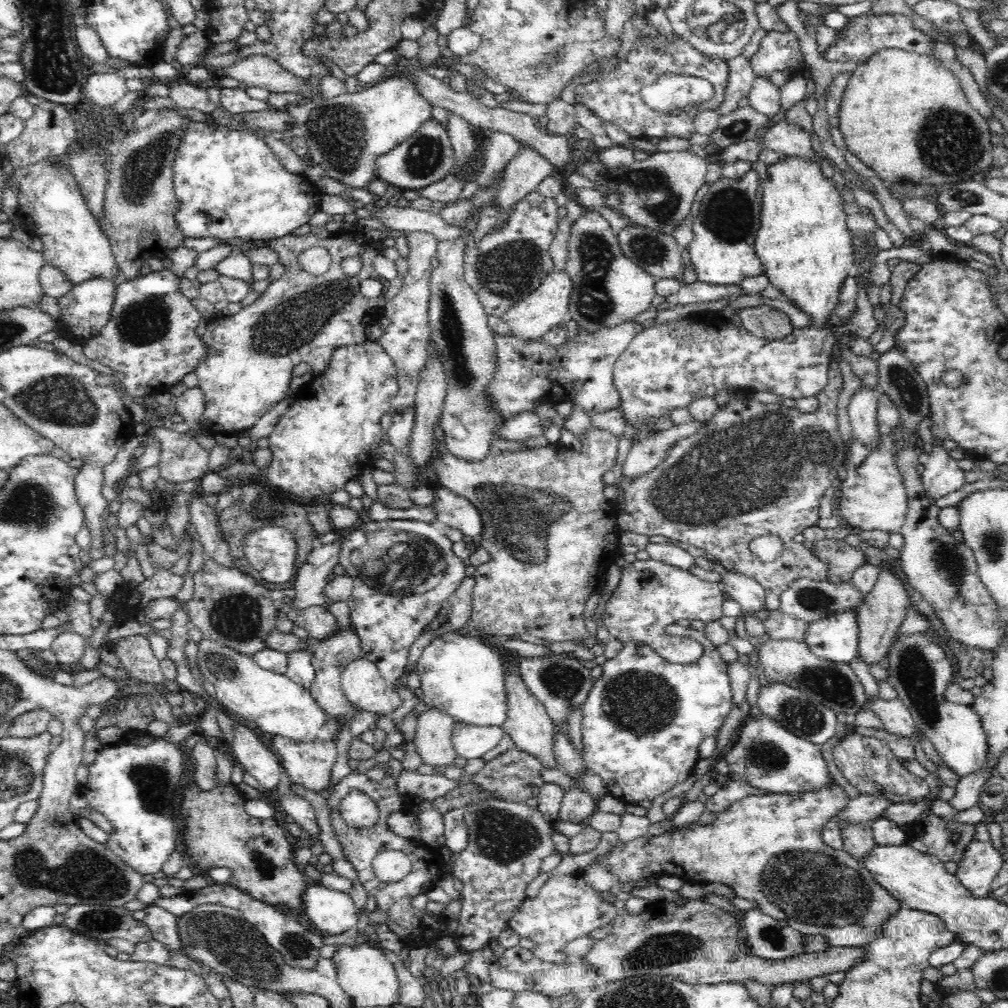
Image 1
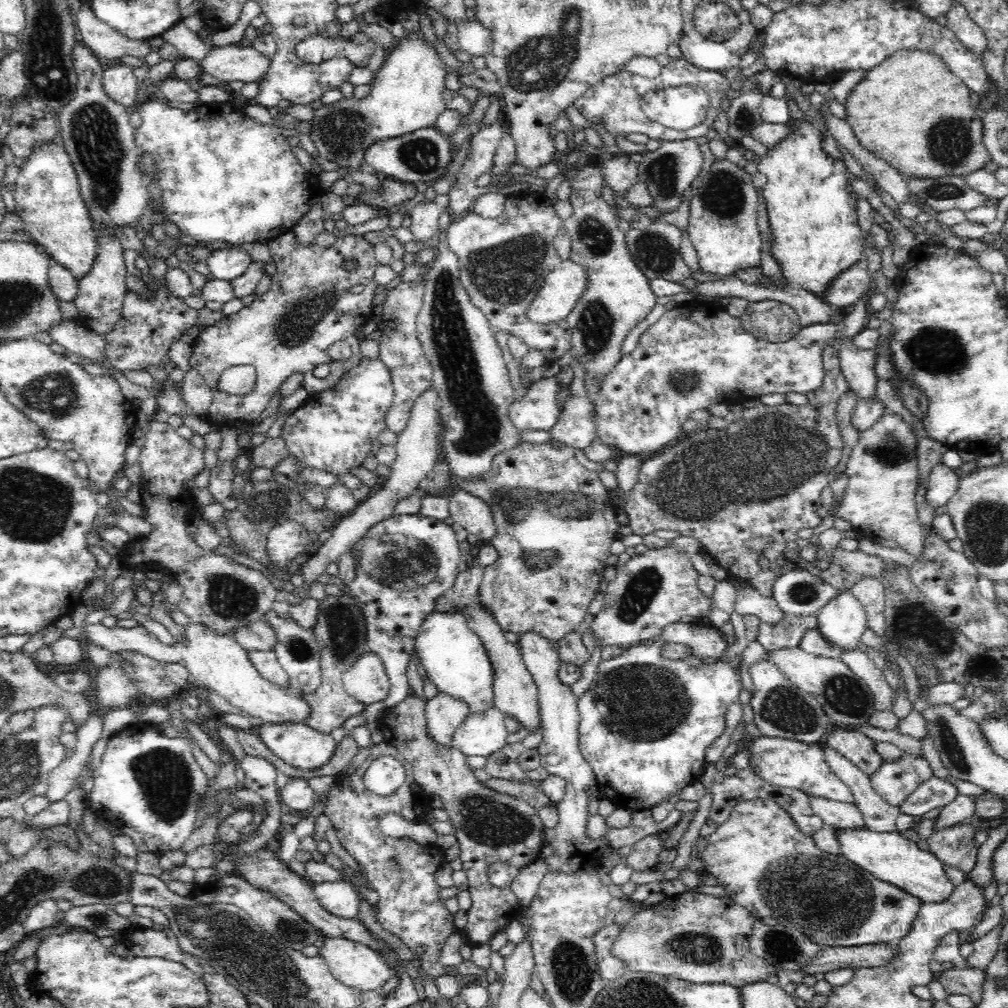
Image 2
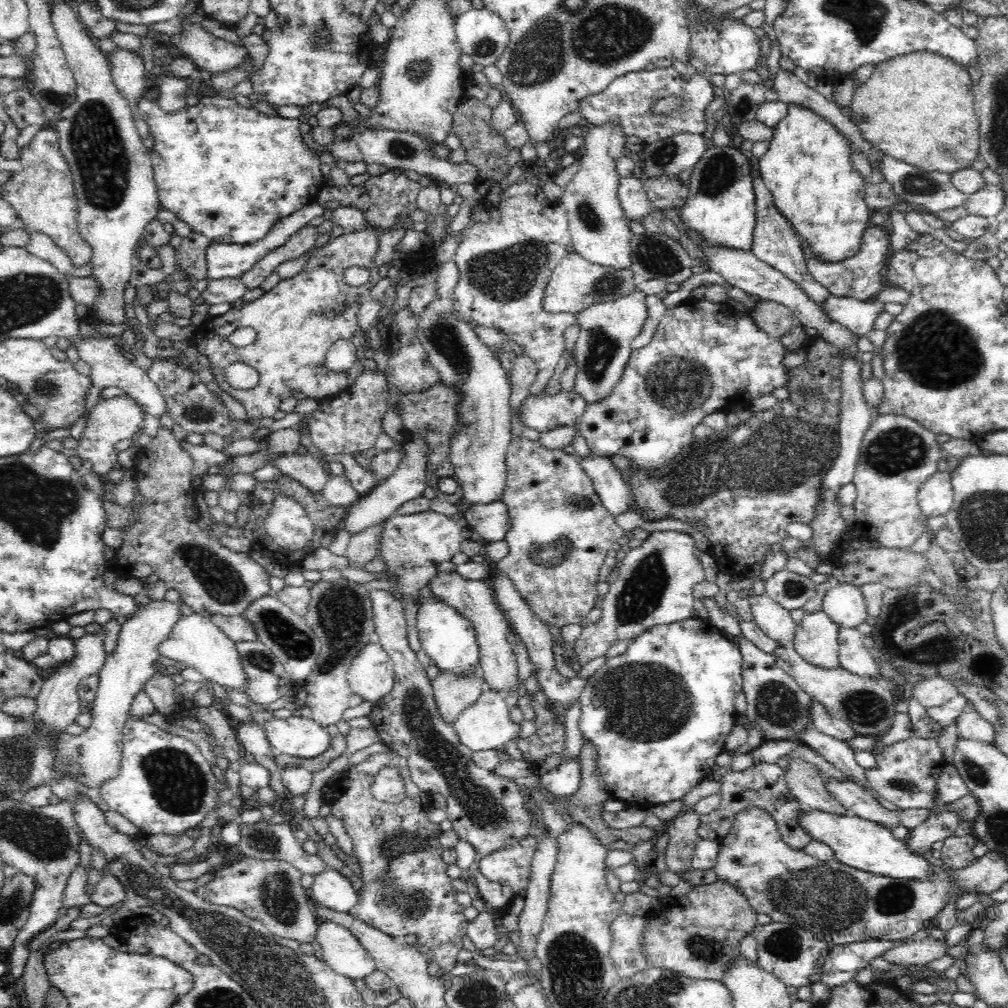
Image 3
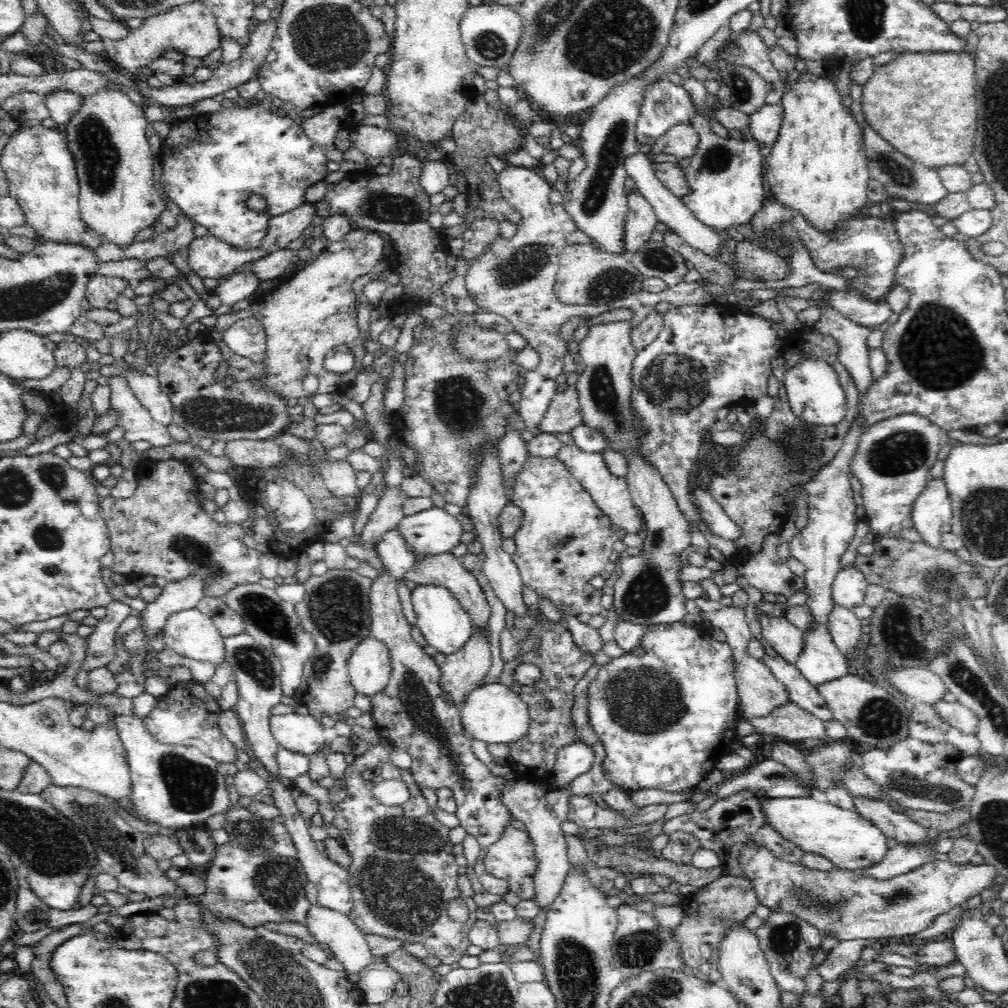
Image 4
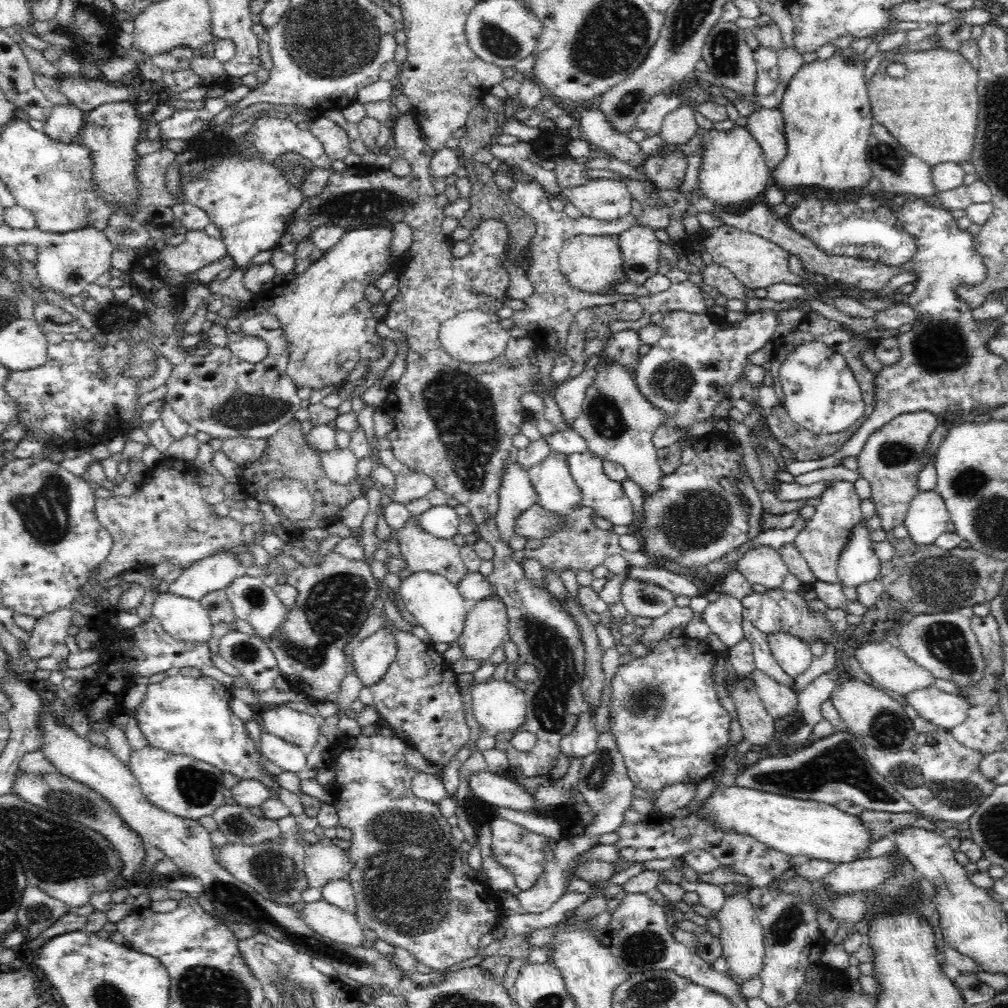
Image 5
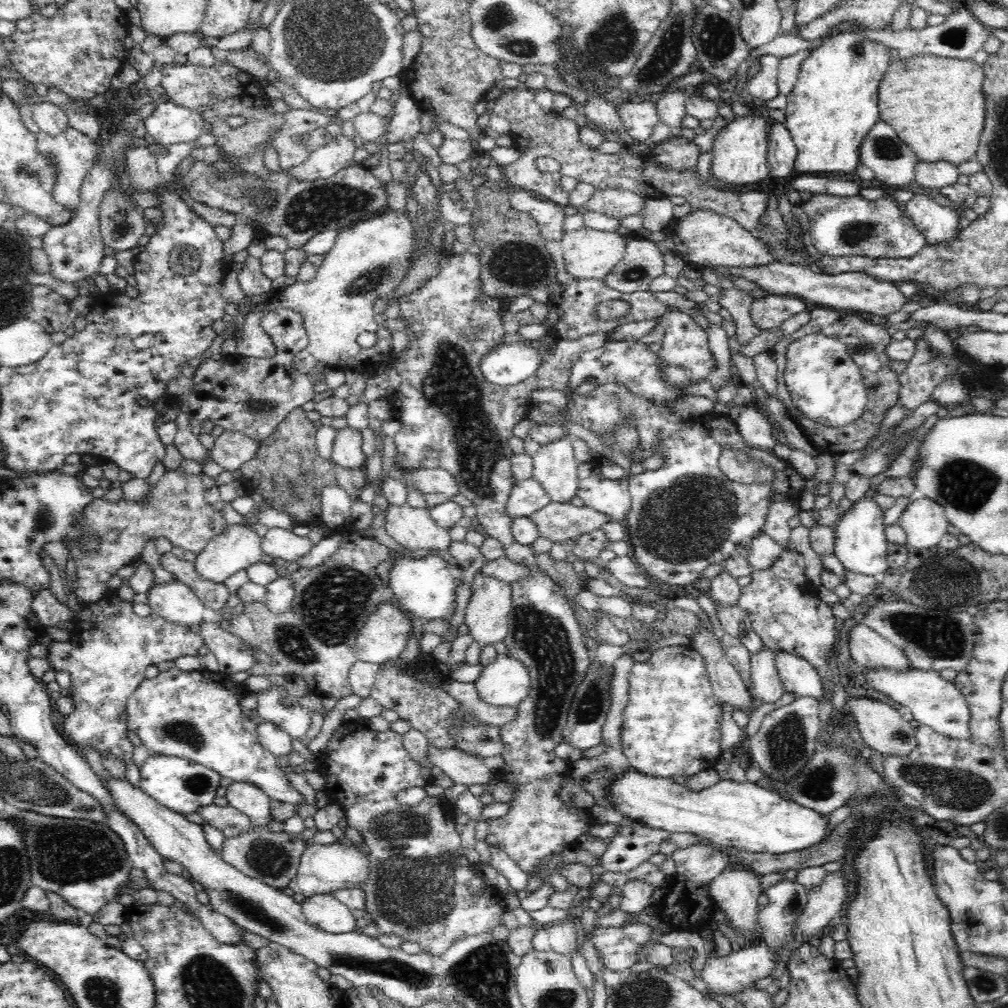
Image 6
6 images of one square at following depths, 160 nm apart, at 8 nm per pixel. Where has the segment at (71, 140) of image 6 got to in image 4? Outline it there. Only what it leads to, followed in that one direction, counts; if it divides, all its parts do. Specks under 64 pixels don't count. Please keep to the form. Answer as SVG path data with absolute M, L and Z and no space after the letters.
M54 89L43 96L49 117L56 123L54 130L64 130L72 116L78 113L84 98L73 89Z

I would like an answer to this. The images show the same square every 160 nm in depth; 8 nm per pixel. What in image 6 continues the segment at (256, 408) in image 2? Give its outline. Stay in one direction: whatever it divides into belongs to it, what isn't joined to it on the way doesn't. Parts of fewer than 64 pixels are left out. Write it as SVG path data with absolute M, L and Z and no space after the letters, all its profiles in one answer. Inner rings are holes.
M386 209L373 219L339 231L334 247L326 252L322 264L311 281L296 281L269 296L268 304L260 311L245 315L242 336L236 340L236 354L242 357L265 359L276 354L272 337L264 331L260 320L267 312L290 309L304 317L307 345L295 354L294 367L302 374L310 374L312 366L324 362L328 366L364 368L379 365L391 358L392 333L374 319L374 303L378 298L387 300L396 291L412 268L416 249L414 226L408 212L396 213ZM364 332L374 332L377 341L370 348L362 348L356 338Z

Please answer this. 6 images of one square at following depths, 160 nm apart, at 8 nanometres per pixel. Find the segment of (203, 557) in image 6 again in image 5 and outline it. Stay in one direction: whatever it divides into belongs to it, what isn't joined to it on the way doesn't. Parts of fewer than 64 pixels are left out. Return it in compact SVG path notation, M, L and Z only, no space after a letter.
M212 555L185 568L175 582L164 586L164 590L168 595L198 602L210 592L226 589L241 573L243 569L234 555Z

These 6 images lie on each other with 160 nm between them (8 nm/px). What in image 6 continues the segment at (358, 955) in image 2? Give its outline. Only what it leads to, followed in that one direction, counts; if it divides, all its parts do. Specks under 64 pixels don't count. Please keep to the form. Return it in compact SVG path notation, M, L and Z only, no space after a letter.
M332 893L313 894L301 902L305 917L330 934L346 934L354 930L357 918Z

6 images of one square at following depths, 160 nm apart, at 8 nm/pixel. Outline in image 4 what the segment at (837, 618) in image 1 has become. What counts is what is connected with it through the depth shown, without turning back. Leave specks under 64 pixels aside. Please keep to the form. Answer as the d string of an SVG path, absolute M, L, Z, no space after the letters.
M854 564L840 569L831 589L832 603L844 611L852 611L864 604L868 586L864 573L860 573L860 569L856 569Z

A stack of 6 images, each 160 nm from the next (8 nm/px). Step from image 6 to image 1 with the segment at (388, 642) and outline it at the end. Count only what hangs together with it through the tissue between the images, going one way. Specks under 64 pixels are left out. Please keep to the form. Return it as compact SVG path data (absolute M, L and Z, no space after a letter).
M363 657L342 672L341 687L351 703L374 715L388 716L402 704L400 695L390 691L376 664Z

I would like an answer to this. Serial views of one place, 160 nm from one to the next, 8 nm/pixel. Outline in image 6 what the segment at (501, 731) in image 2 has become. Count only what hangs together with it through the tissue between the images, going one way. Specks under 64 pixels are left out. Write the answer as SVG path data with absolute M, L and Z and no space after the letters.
M498 654L474 684L488 706L514 708L528 696L531 680L524 664L508 654Z

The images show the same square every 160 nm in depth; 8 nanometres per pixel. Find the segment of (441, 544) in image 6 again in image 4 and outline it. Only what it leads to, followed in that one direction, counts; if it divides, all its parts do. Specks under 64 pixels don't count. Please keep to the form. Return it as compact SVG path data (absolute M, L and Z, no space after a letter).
M451 551L444 555L436 556L425 556L424 559L416 559L415 565L410 568L406 574L404 574L404 579L412 580L420 586L436 586L440 588L448 588L450 593L458 600L458 603L468 612L471 617L472 625L486 639L490 640L489 633L489 618L491 613L491 608L488 605L486 596L482 591L482 588L478 584L478 580L471 572L468 572L462 561L456 557Z

